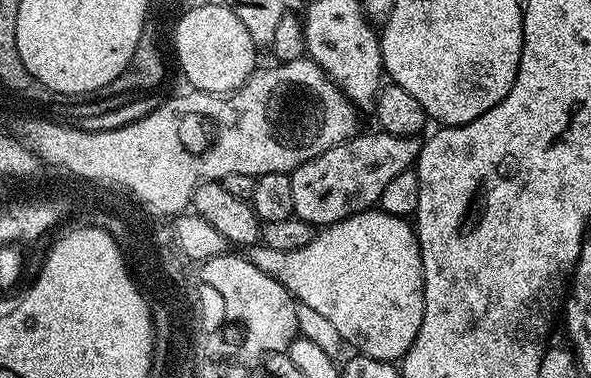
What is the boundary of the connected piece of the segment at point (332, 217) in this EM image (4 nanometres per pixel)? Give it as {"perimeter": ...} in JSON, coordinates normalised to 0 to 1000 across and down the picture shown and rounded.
{"perimeter":[[[646,347],[609,349],[584,378],[509,431],[492,455],[499,571],[530,601],[552,601],[601,563],[614,563],[640,534],[651,484],[665,463],[697,444],[707,429],[709,362],[673,362]]]}

